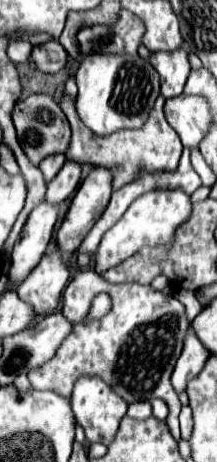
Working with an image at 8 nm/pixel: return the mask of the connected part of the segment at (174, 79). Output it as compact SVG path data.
M175 49L175 51L157 51L151 53L149 63L159 71L161 75L161 95L165 99L177 97L183 93L183 87L187 83L191 65L187 51Z

